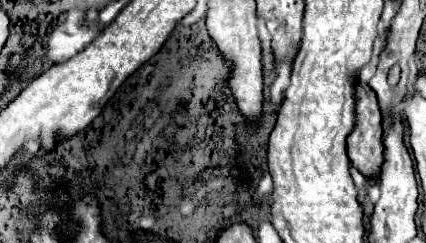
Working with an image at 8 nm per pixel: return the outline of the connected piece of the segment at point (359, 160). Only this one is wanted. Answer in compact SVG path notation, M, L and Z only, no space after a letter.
M355 82L355 128L347 138L347 154L353 166L371 176L383 164L383 126L377 96L365 82Z

